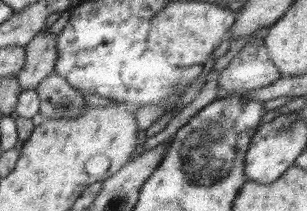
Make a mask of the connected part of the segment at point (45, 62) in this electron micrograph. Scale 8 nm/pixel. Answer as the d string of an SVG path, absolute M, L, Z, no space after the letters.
M44 28L24 47L26 62L16 75L21 90L36 88L44 78L54 73L57 61L55 42L56 38L47 32L47 28Z

